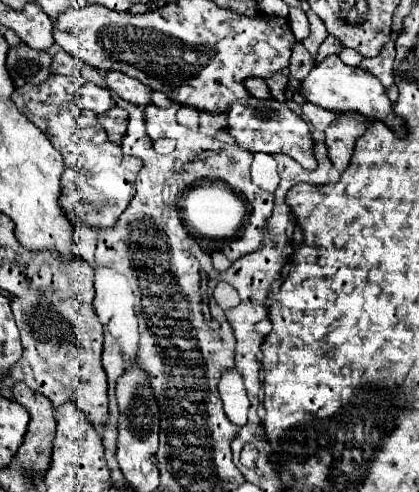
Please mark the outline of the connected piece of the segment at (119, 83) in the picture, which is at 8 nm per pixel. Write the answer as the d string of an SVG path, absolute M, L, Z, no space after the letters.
M107 71L105 73L107 87L115 91L121 99L135 103L135 105L149 105L151 103L151 89L137 79L131 79L129 75L123 75L121 71Z

